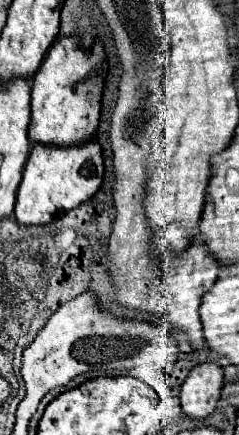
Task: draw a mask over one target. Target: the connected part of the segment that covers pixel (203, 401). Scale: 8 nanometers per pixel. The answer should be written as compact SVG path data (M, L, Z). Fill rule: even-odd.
M213 362L197 364L183 388L181 388L181 408L191 418L205 418L215 410L215 404L223 388L223 368Z

